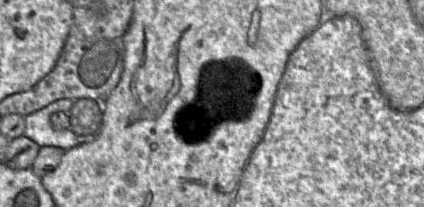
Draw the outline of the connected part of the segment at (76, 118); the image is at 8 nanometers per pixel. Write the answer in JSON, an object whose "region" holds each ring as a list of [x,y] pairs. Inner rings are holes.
{"region":[[[91,98],[74,100],[68,113],[70,130],[79,137],[80,143],[97,136],[103,122],[103,105]]]}

